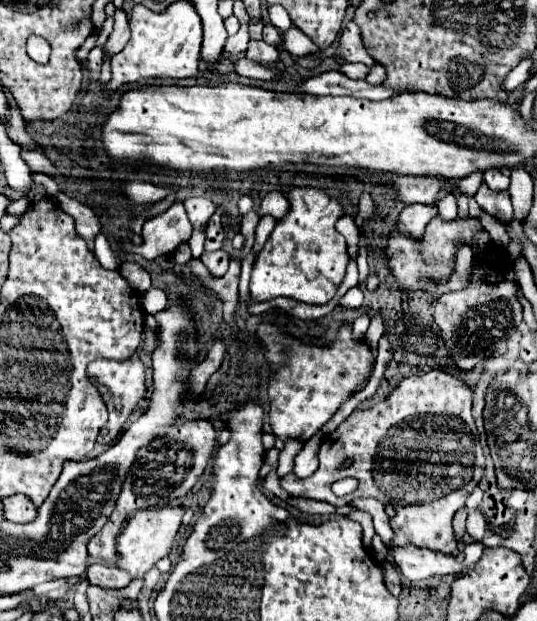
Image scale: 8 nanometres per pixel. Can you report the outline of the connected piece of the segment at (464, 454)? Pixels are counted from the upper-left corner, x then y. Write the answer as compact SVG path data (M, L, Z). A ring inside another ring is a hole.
M442 368L404 378L384 402L378 402L368 410L354 410L332 434L322 440L318 450L320 466L310 478L302 480L296 478L294 472L290 472L280 478L280 488L286 490L290 496L324 500L334 506L342 506L342 502L350 502L356 498L376 498L378 502L390 504L396 510L390 520L390 526L396 534L394 546L414 544L418 548L424 546L430 550L452 554L456 550L452 518L460 508L464 508L468 496L478 486L484 474L484 452L472 416L472 400L474 390L464 380ZM346 476L356 476L360 484L352 494L336 498L330 486L334 480Z

